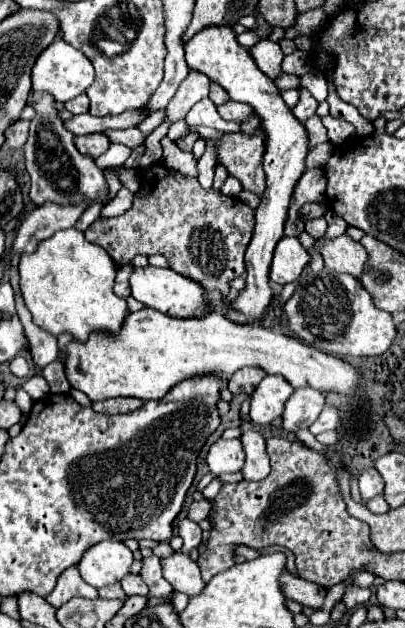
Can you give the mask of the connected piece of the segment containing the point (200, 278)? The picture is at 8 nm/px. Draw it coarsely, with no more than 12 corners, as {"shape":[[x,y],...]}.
{"shape":[[163,164],[85,236],[207,292],[245,274],[255,210]]}

